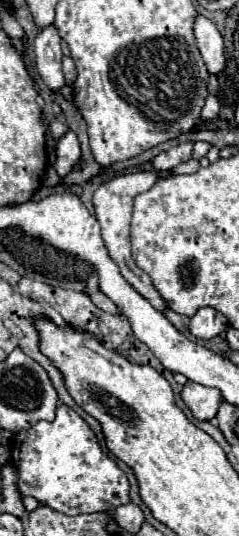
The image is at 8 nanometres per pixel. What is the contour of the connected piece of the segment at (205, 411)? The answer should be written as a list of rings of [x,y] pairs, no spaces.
[[[188,381],[182,389],[182,399],[190,407],[192,415],[200,421],[210,421],[218,413],[218,405],[222,401],[222,395],[218,389],[204,387],[200,383]]]

